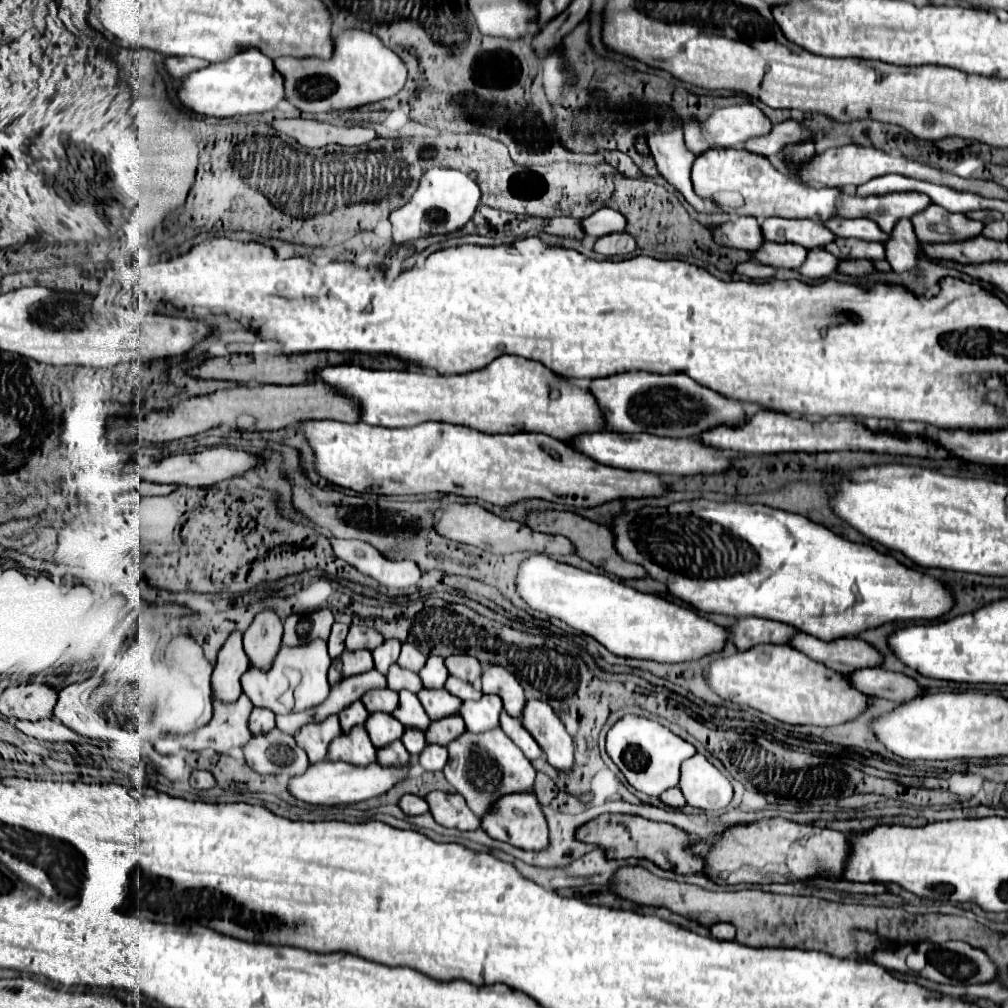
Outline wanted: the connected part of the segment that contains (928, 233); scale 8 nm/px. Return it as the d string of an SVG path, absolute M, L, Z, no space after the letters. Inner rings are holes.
M930 205L924 213L916 215L912 223L918 239L926 243L968 241L978 237L984 229L980 221L972 221L966 215L950 213L938 205Z

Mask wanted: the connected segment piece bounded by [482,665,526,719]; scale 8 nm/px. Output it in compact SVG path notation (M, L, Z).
M488 667L482 673L482 691L484 693L498 693L504 701L504 709L510 717L522 719L522 711L526 705L526 695L518 679L506 671L504 667Z

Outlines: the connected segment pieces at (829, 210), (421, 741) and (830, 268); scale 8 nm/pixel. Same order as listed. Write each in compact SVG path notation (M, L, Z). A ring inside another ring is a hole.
M712 147L698 155L692 165L692 185L694 191L718 203L724 213L752 215L752 217L784 217L784 219L814 219L826 223L836 215L844 189L822 187L814 189L802 185L790 175L780 173L762 155L750 153L746 149L734 147Z
M406 729L404 735L402 735L402 743L404 743L404 747L406 747L410 753L414 753L414 755L420 755L422 749L428 745L428 743L426 743L426 735L424 735L424 731L420 731L420 729Z
M814 249L808 253L804 265L798 271L810 279L828 279L838 271L838 265L838 257L834 257L826 249Z

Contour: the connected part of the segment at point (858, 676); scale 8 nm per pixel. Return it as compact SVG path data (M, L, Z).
M868 667L868 669L858 669L846 675L850 685L854 685L854 689L858 689L860 693L868 695L868 697L884 697L896 703L908 701L908 697L916 697L922 693L922 687L902 675L902 673L894 673L894 671L886 671L882 667Z

